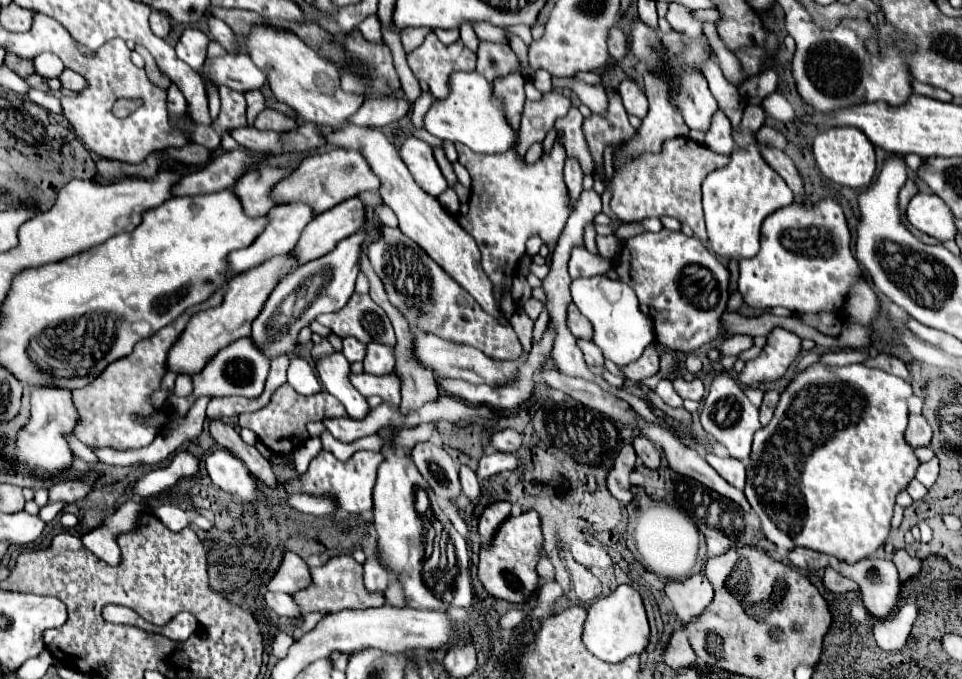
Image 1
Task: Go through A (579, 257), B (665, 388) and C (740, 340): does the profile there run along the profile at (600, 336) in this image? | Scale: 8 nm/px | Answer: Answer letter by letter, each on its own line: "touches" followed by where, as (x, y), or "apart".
A: touches (589, 276)
B: apart
C: apart

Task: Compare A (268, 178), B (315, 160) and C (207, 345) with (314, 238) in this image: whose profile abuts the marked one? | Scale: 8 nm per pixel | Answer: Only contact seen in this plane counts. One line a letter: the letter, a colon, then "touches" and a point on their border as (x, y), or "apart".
A: apart
B: touches (337, 204)
C: touches (295, 257)

